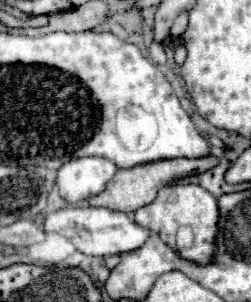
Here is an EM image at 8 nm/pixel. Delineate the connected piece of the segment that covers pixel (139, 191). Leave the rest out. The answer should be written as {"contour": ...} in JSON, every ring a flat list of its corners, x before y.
{"contour":[[214,154,210,156,202,156,202,158,172,158,172,160,156,160,152,164,138,164,136,168,128,168,128,170,118,170,116,176,108,182,106,190,94,198,90,198,90,206,104,206,110,210,120,210,120,212,132,212,138,210,146,204,150,204,158,190,182,180,186,176,194,176,200,172,206,172,210,168,214,168,218,164,218,158]]}

